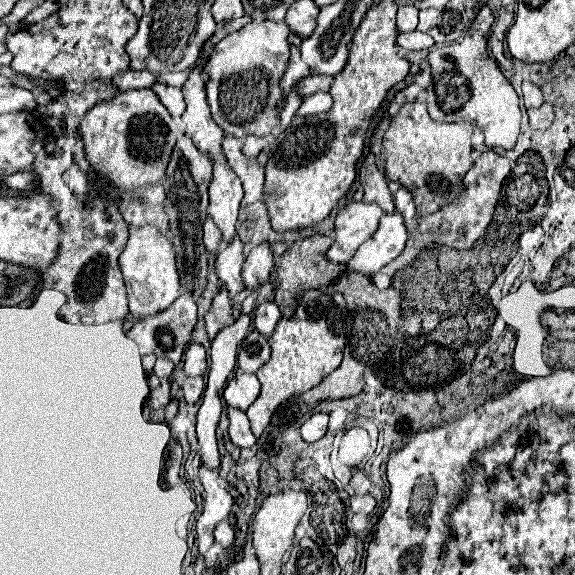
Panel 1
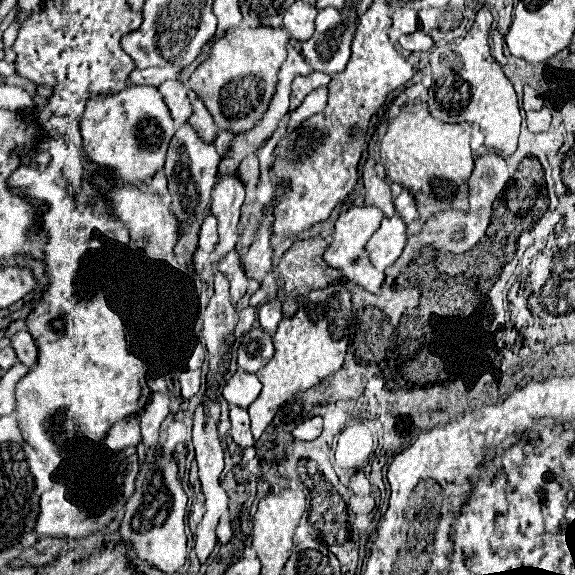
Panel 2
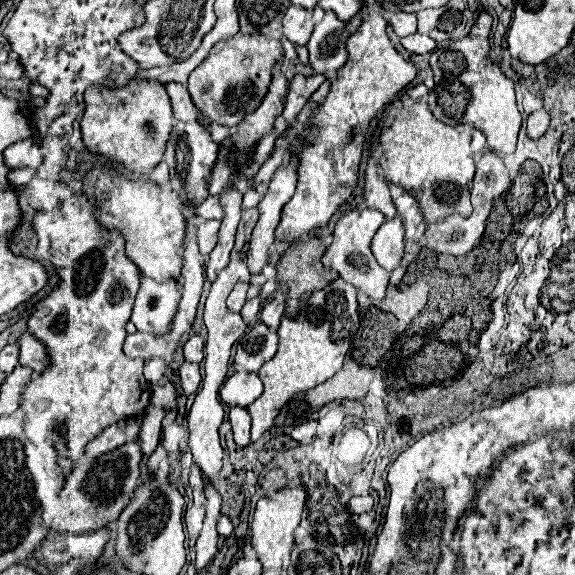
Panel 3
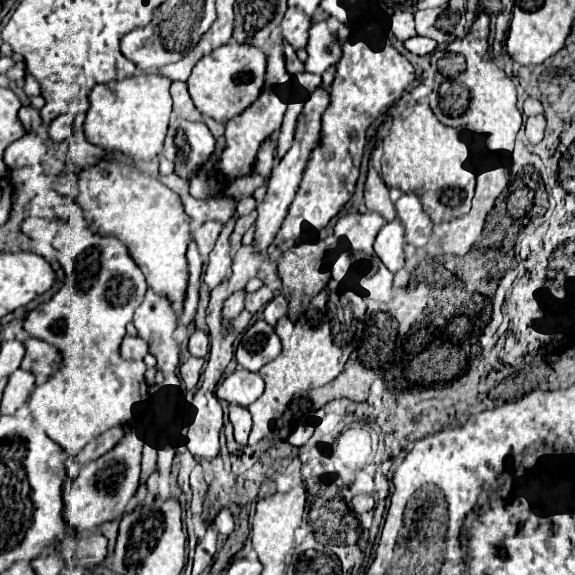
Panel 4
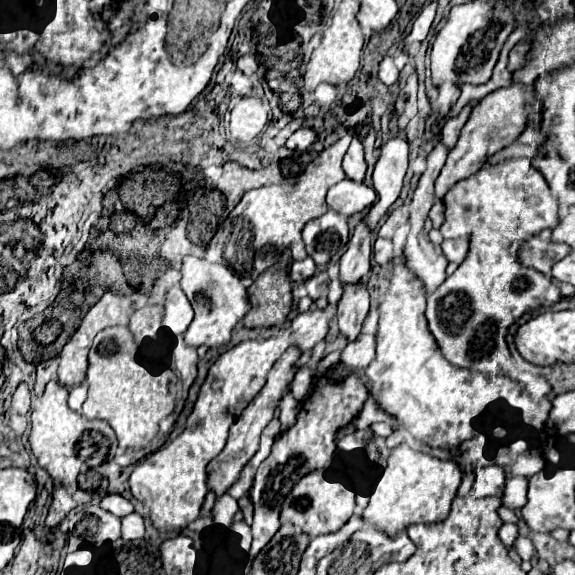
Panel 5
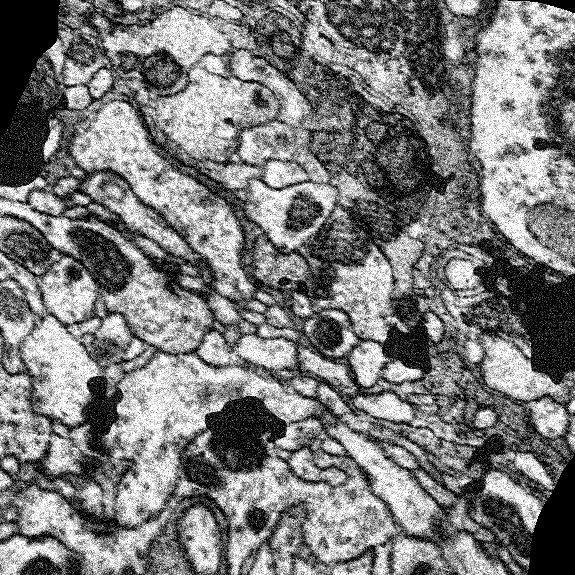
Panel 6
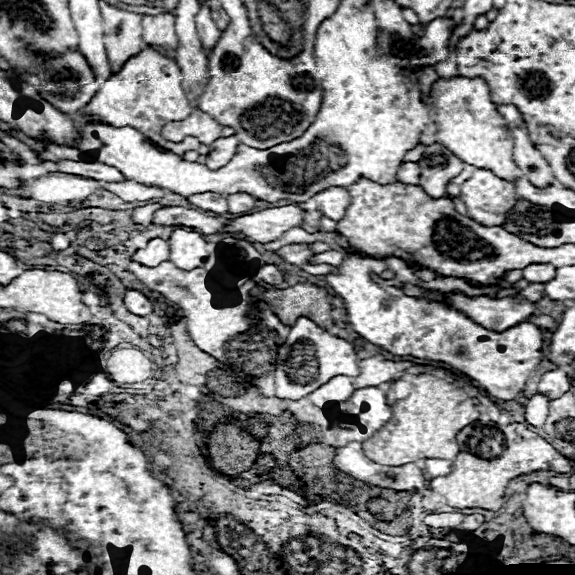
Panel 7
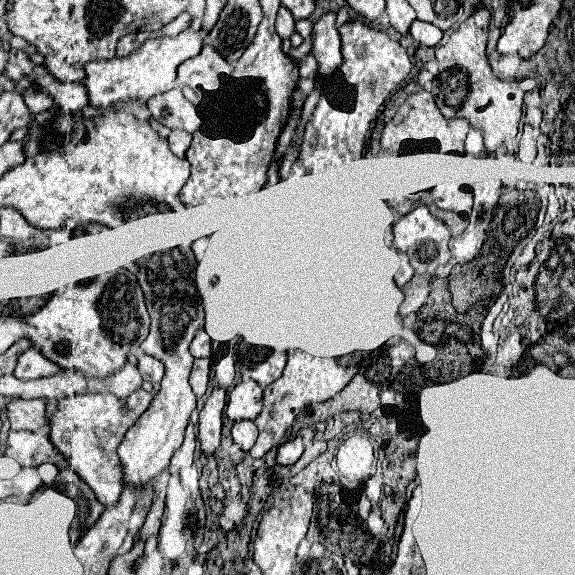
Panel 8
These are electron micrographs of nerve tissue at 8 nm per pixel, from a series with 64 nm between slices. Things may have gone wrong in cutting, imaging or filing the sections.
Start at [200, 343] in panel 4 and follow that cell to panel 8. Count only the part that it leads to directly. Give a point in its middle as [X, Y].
[201, 347]

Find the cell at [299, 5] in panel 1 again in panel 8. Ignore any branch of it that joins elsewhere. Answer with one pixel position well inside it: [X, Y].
[285, 23]

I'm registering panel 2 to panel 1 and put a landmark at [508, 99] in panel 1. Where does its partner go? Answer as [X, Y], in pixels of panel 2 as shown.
[508, 99]

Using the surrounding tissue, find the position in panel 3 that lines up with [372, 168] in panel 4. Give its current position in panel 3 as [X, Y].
[372, 168]

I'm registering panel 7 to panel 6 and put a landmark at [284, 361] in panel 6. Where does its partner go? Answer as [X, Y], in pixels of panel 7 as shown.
[263, 217]

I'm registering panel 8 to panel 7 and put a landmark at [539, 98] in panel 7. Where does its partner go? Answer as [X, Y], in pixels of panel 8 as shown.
[114, 9]

